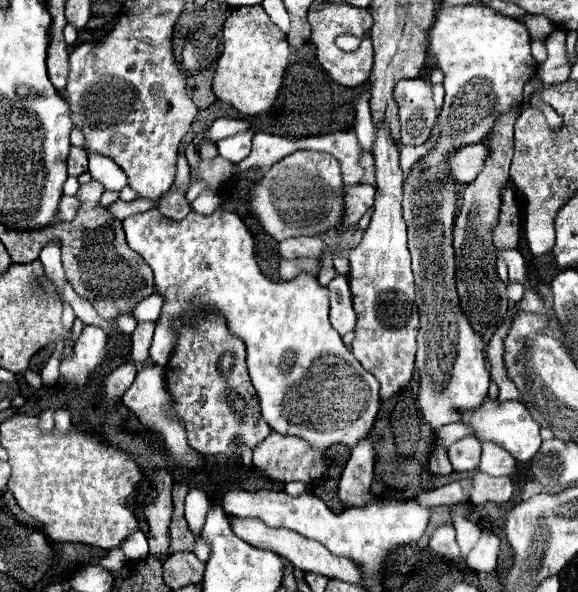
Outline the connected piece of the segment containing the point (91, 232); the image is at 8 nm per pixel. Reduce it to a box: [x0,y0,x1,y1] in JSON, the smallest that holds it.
[49,180,153,322]

